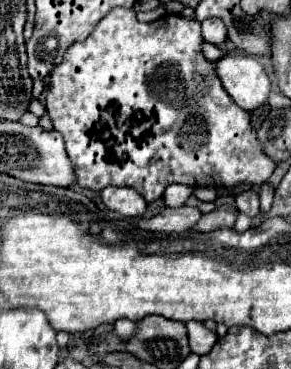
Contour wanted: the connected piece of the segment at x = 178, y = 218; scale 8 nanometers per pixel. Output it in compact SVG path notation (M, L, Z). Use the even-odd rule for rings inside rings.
M187 205L179 209L165 207L159 215L151 219L139 219L135 227L149 233L183 233L189 231L199 221L199 217L201 213L195 207L187 207Z

